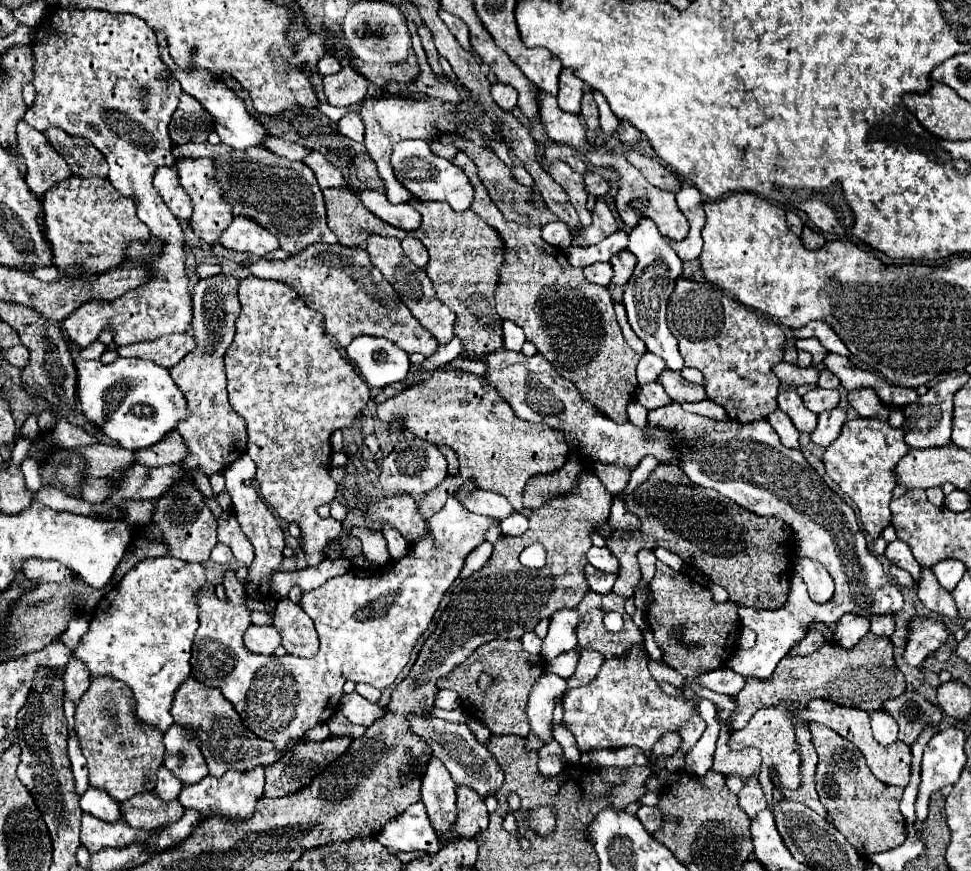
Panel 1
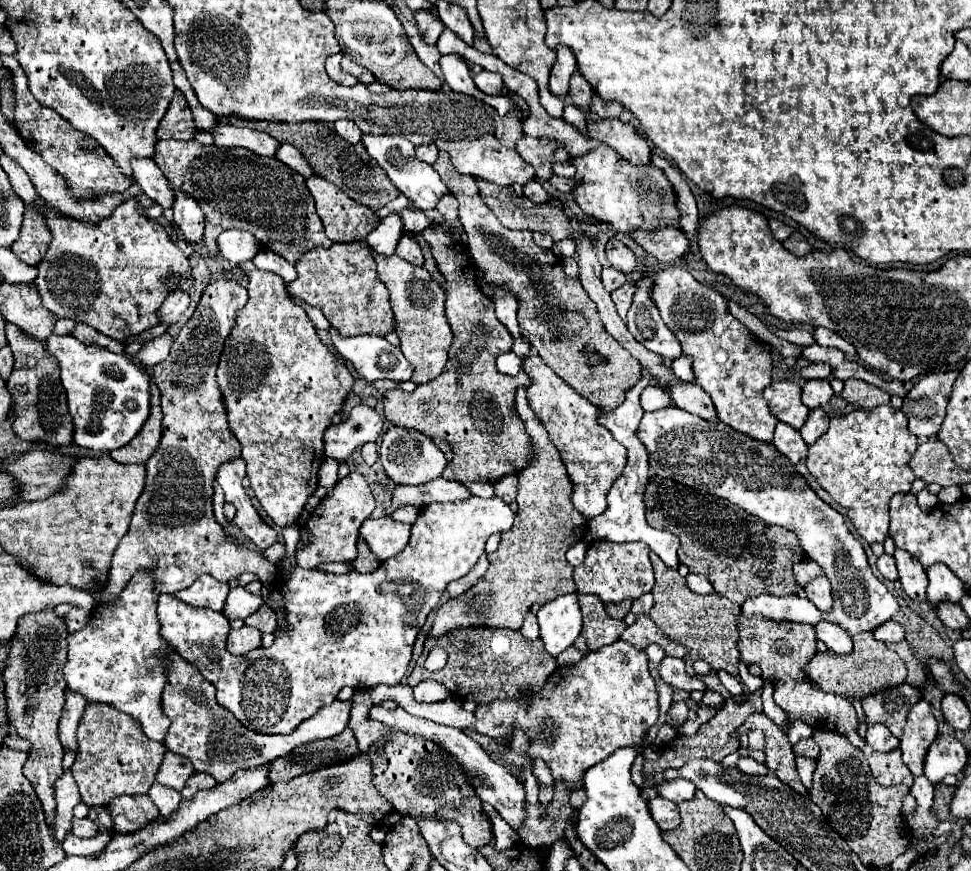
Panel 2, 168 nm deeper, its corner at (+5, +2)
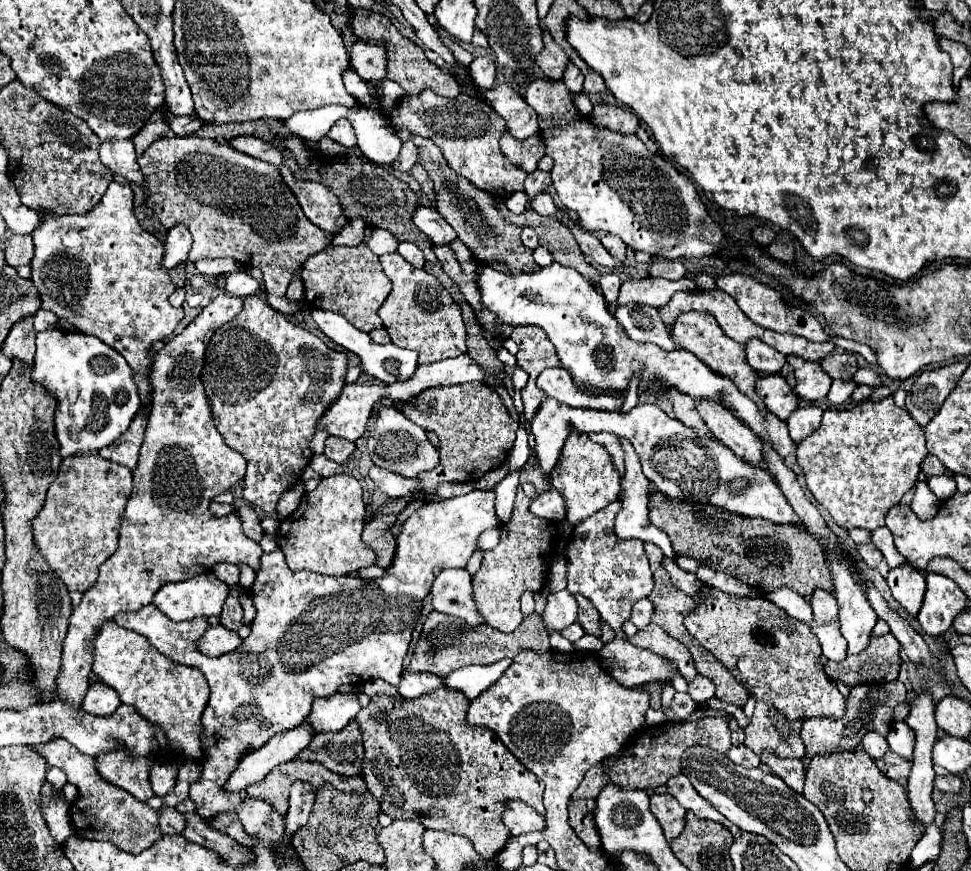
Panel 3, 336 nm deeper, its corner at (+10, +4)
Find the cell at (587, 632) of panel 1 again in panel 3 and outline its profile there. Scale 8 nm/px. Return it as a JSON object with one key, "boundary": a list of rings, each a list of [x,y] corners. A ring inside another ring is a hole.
{"boundary":[[[576,595],[576,601],[578,601],[578,623],[586,629],[586,633],[600,637],[600,613],[586,597]]]}

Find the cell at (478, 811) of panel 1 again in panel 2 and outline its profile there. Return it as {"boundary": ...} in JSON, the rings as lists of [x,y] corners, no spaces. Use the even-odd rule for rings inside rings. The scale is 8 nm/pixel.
{"boundary":[[[557,781],[551,803],[525,803],[525,819],[521,829],[517,829],[517,835],[529,847],[553,845],[557,839],[563,839],[571,813],[573,807],[569,803],[569,789],[563,781]]]}

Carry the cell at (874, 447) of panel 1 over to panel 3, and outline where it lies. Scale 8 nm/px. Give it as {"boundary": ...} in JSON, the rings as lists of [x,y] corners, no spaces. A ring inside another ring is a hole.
{"boundary":[[[886,397],[880,403],[864,401],[854,409],[828,407],[824,411],[820,427],[798,443],[798,463],[804,469],[810,493],[822,507],[828,509],[832,519],[842,529],[860,527],[874,531],[882,527],[886,513],[896,503],[900,503],[906,491],[914,487],[916,477],[920,473],[920,465],[926,455],[928,451],[924,441],[924,429],[910,417],[906,409],[896,407],[892,397]]]}

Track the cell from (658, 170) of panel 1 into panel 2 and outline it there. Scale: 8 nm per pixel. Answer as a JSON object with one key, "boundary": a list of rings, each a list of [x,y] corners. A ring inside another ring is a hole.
{"boundary":[[[621,119],[589,121],[589,137],[599,139],[601,143],[607,143],[633,165],[651,163],[651,149],[647,141],[633,129],[631,123],[623,123]]]}

